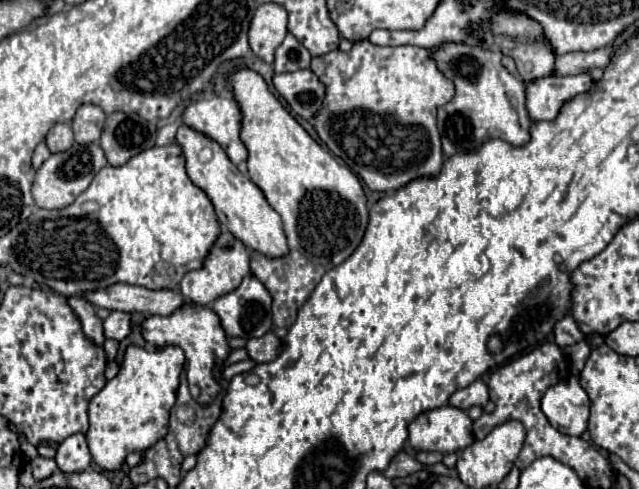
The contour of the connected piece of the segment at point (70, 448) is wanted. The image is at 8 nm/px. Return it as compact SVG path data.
M75 433L67 437L59 447L55 461L63 473L73 473L73 471L85 471L91 465L91 453L87 449L87 439L83 433Z

